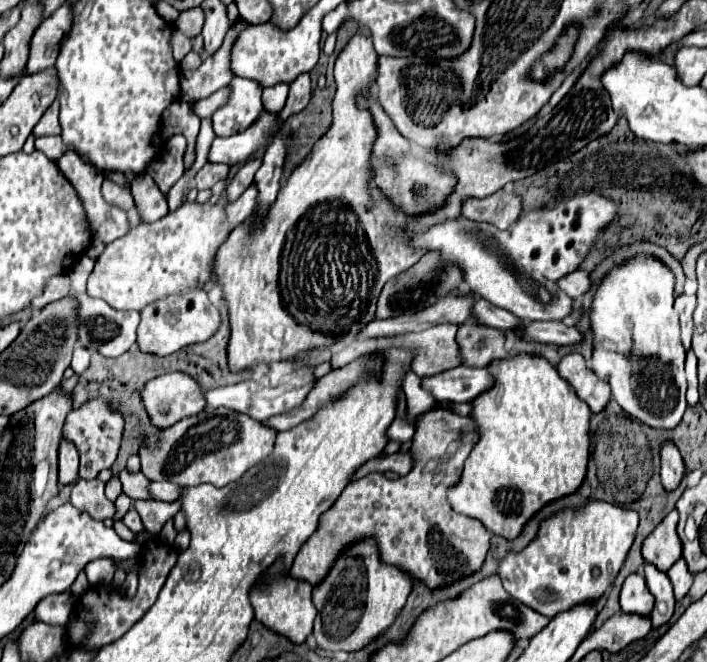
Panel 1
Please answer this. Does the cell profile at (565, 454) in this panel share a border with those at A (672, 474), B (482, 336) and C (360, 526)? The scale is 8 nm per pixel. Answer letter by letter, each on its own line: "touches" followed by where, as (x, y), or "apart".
A: apart
B: touches (496, 360)
C: touches (462, 473)

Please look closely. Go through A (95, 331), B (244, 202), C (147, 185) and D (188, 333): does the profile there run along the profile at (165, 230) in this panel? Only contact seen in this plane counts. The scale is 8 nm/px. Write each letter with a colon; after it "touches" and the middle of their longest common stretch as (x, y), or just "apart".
A: touches (101, 298)
B: touches (225, 217)
C: touches (155, 220)
D: touches (149, 304)

